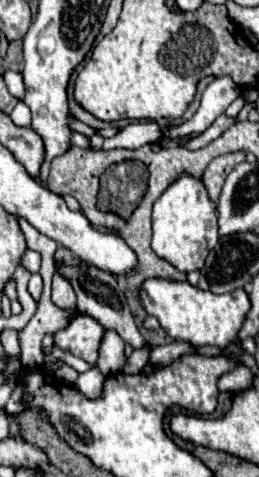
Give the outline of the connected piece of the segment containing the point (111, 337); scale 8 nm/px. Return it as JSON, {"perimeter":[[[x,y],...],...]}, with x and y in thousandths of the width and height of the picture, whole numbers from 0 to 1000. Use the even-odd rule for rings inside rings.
{"perimeter":[[[413,692],[398,713],[390,713],[375,771],[405,788],[429,788],[429,784],[475,776],[490,767],[490,746],[483,746],[475,734],[483,734],[483,717],[467,713],[467,704],[436,692]]]}

